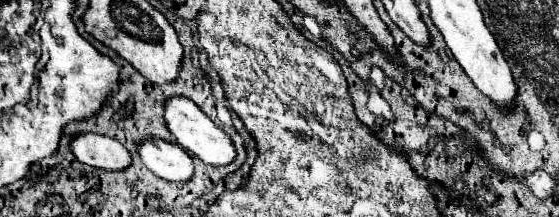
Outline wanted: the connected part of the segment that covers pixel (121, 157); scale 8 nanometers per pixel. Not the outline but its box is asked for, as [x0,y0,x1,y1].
[69,133,131,171]

